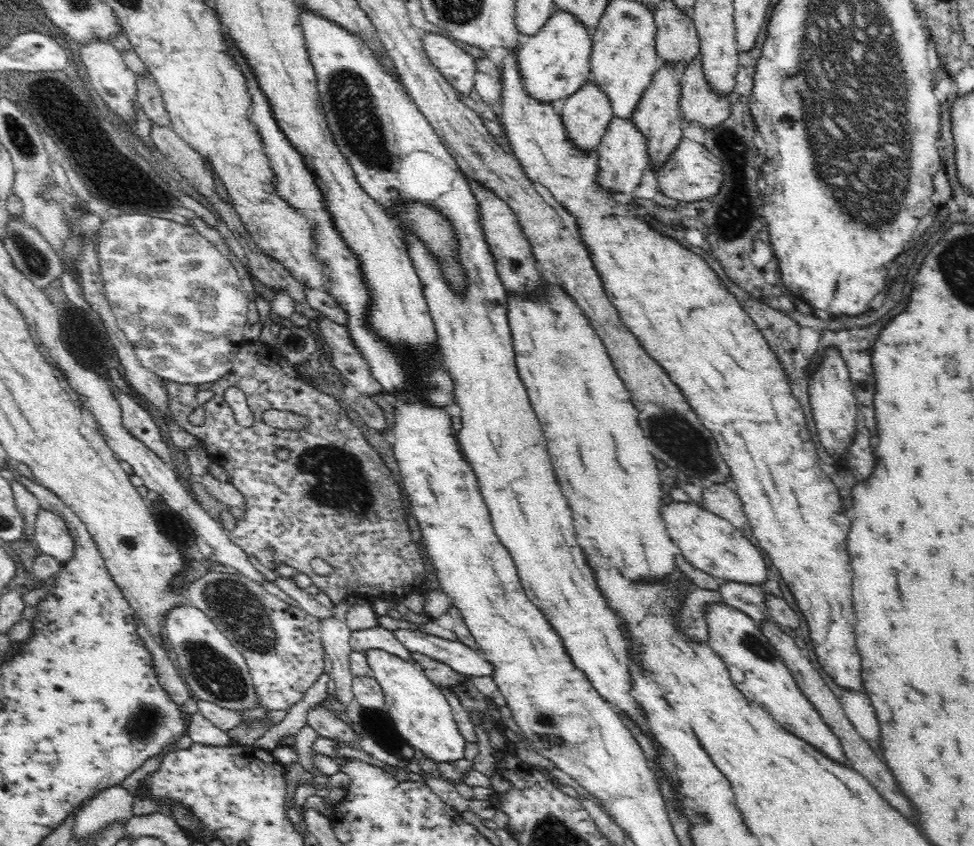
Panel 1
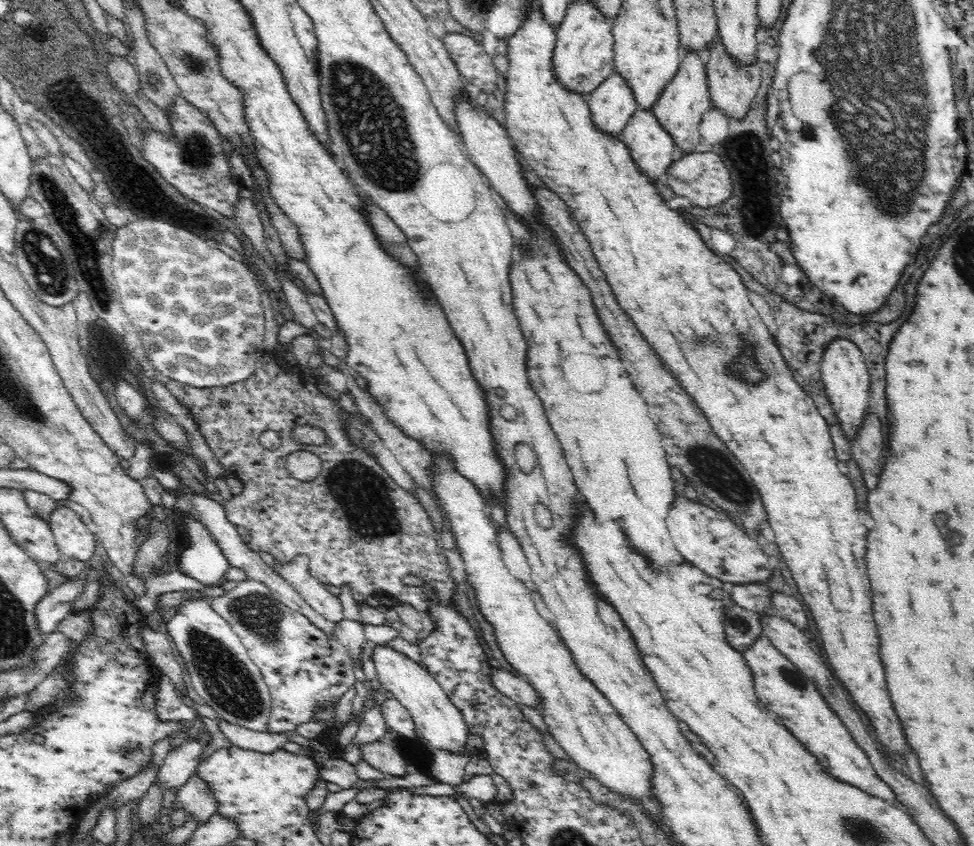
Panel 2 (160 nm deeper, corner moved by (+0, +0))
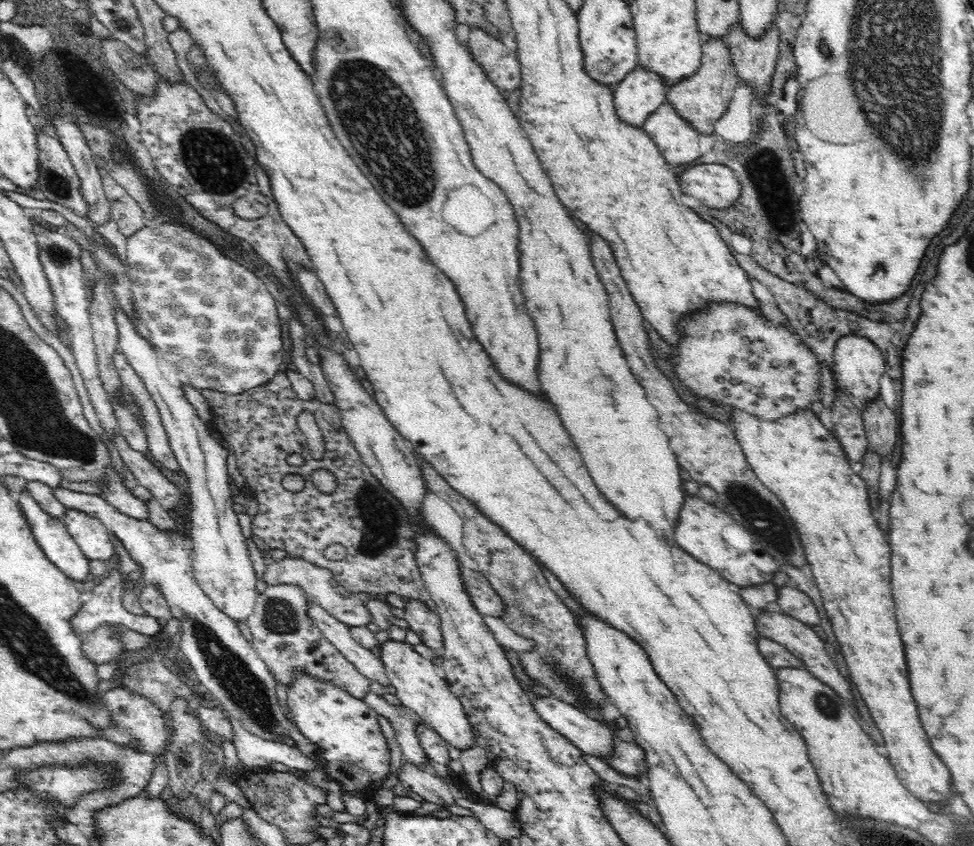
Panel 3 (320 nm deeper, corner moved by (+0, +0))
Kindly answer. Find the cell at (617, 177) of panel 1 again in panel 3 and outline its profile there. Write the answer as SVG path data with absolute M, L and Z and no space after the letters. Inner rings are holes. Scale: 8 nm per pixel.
M669 103L658 107L644 122L643 129L655 140L666 160L676 166L702 156L700 136Z

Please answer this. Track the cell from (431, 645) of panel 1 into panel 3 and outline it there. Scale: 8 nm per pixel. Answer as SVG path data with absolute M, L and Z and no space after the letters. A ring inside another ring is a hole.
M557 697L532 699L536 712L559 733L576 745L584 754L604 755L612 743L612 730L594 721L584 711L561 701Z

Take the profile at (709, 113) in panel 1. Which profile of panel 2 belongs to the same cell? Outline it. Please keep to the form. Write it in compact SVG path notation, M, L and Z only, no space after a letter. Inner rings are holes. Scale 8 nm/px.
M719 37L704 47L706 47L704 52L708 52L708 58L706 58L705 63L711 104L718 110L723 110L723 113L728 114L730 119L739 120L744 118L744 116L747 116L750 104L756 98L758 88L762 84L762 68L758 64L758 58L752 64L741 64L741 62L737 61L737 58L733 58L726 50Z

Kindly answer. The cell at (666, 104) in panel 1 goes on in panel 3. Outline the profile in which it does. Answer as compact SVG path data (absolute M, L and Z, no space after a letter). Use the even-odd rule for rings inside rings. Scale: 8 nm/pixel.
M721 37L706 39L701 50L701 65L686 78L673 84L669 90L666 101L673 105L677 113L684 118L698 133L710 134L715 132L716 122L722 120L730 101L733 99L734 90L740 82L736 82L736 70L732 62L728 62L728 44Z

